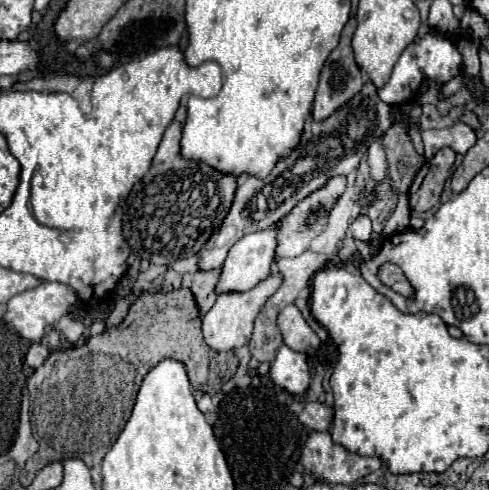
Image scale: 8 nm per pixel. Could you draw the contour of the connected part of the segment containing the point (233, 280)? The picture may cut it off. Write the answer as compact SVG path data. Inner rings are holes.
M278 224L240 238L232 246L232 252L228 252L216 292L218 294L220 292L246 292L248 288L254 288L260 280L264 280L272 272L272 264L274 264L274 256L276 256L276 236L278 236Z

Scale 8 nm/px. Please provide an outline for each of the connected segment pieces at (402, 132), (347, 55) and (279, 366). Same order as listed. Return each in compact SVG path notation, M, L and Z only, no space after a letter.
M394 124L382 138L386 160L388 160L388 176L390 184L398 194L408 192L414 176L426 162L424 156L416 154L404 124Z
M352 16L342 30L340 44L328 56L322 74L320 86L314 98L314 120L326 120L336 108L346 104L356 92L360 92L364 80L362 70L358 68L354 54L352 54L352 34L356 28L356 18Z
M282 346L280 352L276 354L270 376L276 386L288 390L290 394L304 394L310 386L310 368L308 368L308 358L300 352L294 352L288 346Z

